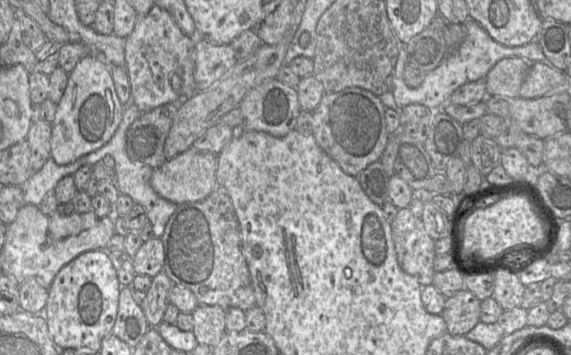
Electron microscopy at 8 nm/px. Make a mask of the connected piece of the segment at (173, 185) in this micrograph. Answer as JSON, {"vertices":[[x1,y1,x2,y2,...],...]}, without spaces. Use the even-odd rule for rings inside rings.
{"vertices":[[190,147,155,168,150,178,150,185,162,198,177,205,198,202,208,197,218,186,217,164,218,155,201,153]]}

